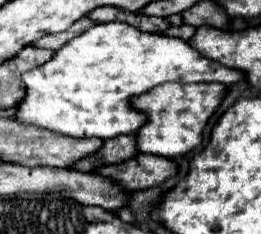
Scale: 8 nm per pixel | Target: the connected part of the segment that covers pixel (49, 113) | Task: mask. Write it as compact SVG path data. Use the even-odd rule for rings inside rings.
M107 22L75 36L53 60L23 74L27 96L19 104L17 122L35 124L73 138L115 138L117 134L135 134L147 116L131 106L131 98L165 82L195 84L221 82L237 84L243 80L241 70L221 66L181 40L165 34L141 32L127 22Z

